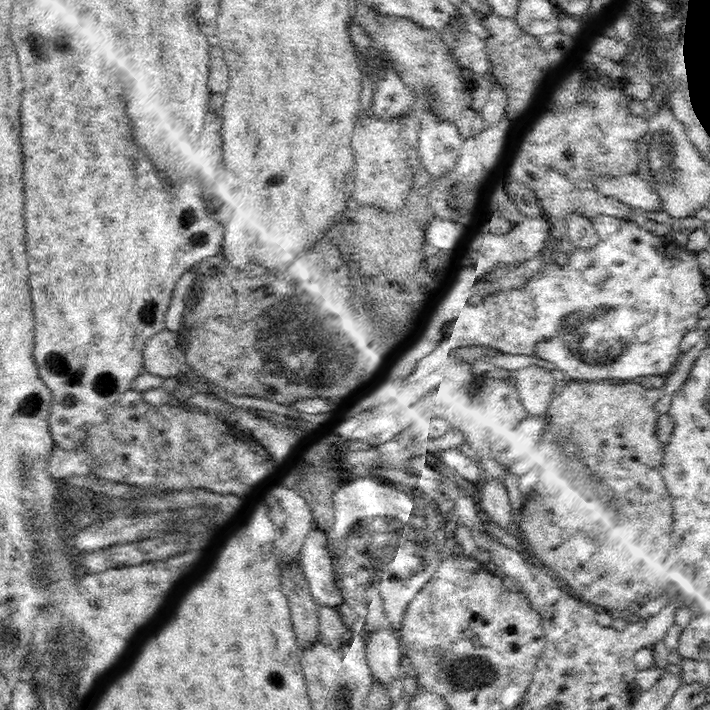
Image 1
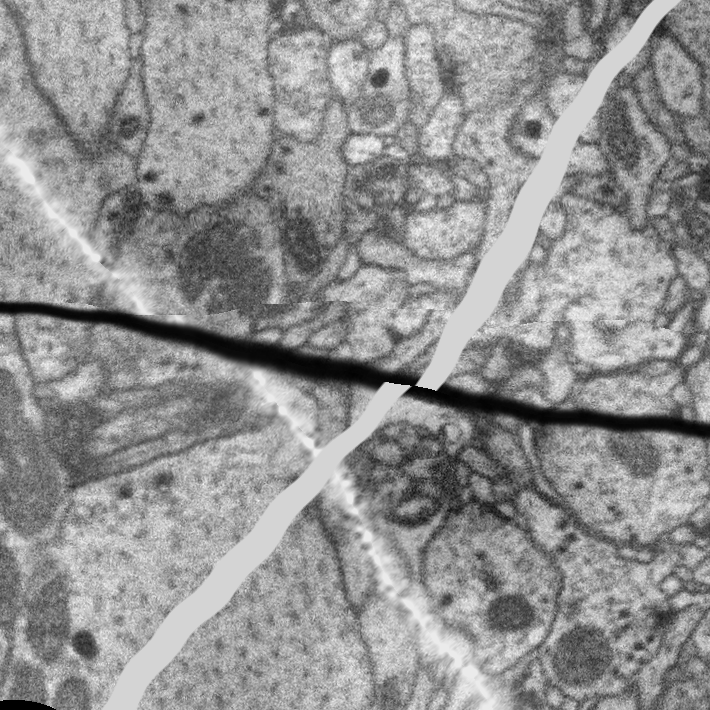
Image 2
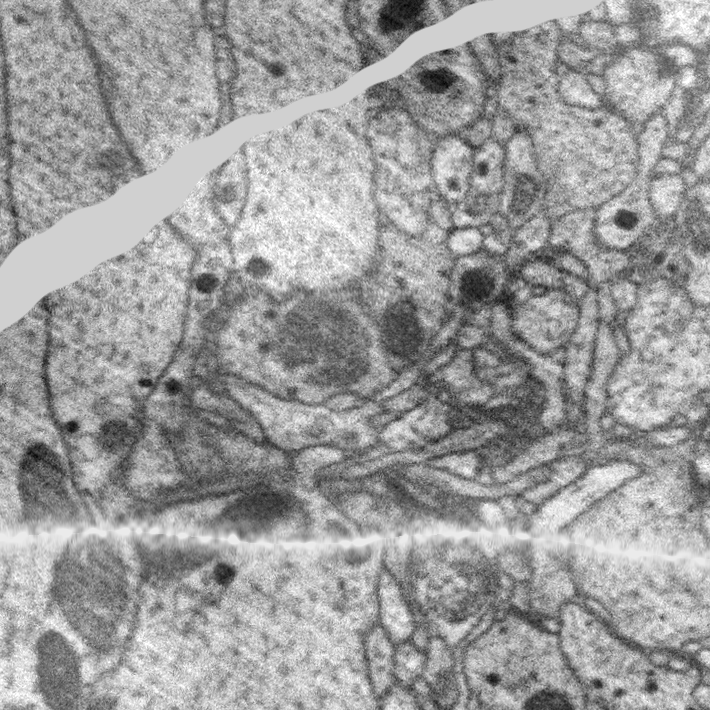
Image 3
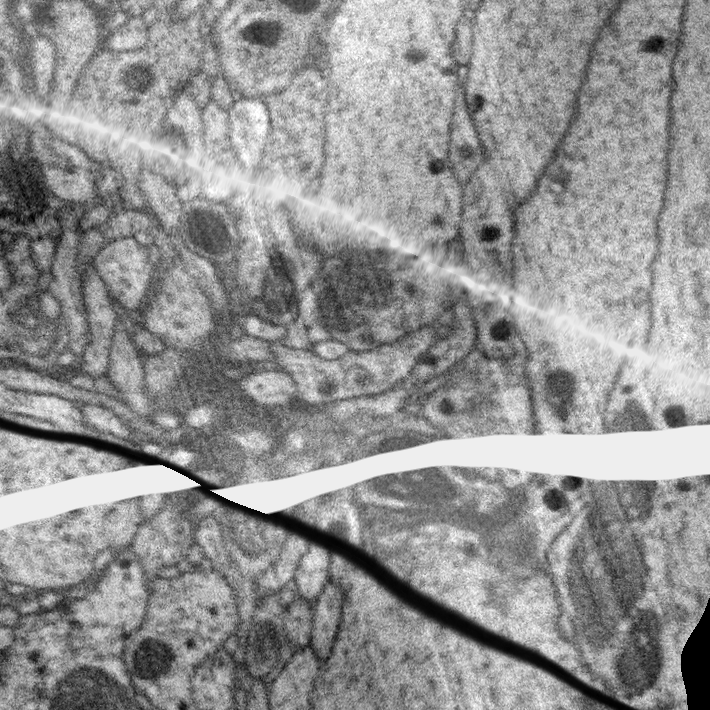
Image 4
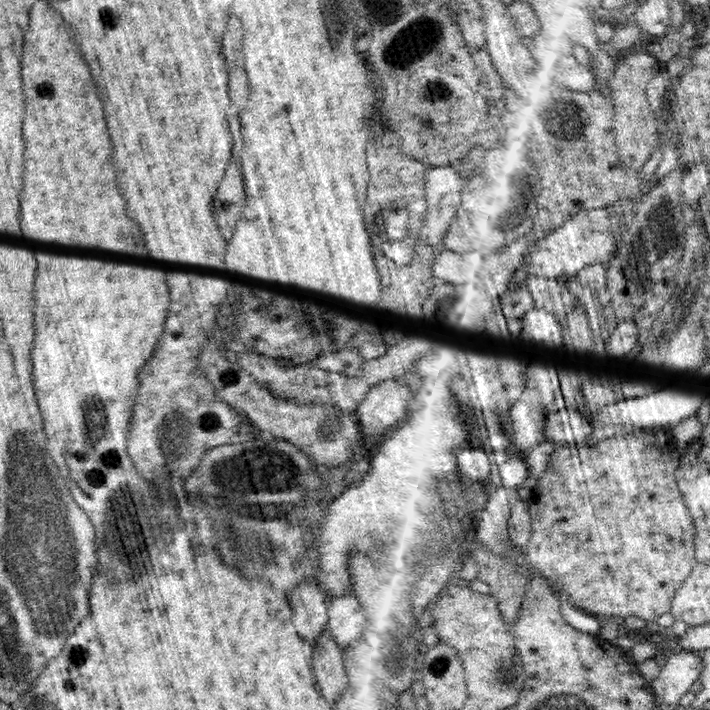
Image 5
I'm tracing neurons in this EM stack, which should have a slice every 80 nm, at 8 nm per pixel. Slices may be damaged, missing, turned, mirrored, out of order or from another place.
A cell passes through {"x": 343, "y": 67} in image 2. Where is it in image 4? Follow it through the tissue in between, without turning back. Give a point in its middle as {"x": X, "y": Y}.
{"x": 247, "y": 124}

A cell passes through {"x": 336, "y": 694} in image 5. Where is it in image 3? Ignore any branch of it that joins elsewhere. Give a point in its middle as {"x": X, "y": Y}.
{"x": 379, "y": 650}

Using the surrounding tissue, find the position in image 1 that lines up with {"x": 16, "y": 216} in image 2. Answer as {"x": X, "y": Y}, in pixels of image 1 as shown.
{"x": 82, "y": 258}

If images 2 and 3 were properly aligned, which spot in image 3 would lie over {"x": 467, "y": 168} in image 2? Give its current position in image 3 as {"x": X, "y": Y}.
{"x": 565, "y": 256}

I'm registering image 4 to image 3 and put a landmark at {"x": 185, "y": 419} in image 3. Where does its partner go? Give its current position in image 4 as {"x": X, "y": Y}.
{"x": 488, "y": 365}

